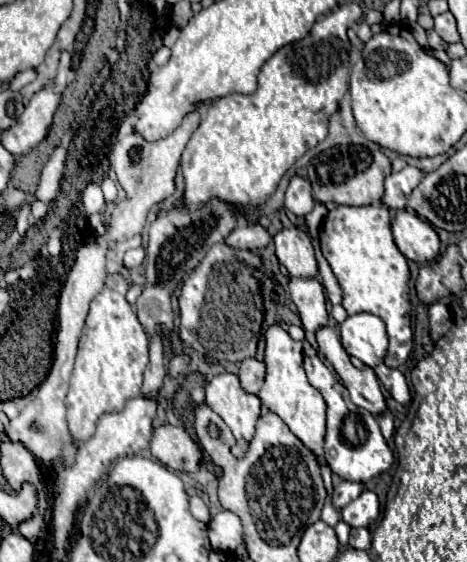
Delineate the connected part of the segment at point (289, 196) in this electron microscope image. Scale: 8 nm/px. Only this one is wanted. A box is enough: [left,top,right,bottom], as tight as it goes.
[284,177,314,217]

